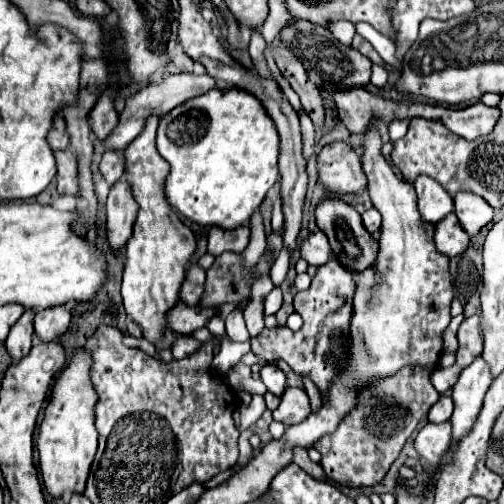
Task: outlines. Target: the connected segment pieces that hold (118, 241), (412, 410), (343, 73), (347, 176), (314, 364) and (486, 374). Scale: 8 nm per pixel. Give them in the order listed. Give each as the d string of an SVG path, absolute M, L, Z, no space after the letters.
M127 180L111 186L107 198L107 240L111 248L121 248L131 238L131 228L137 216L137 202Z
M403 368L395 376L365 388L359 406L341 420L333 434L325 436L315 446L321 454L321 466L327 478L349 488L371 488L379 484L411 432L419 422L427 420L427 414L437 400L439 392L433 388L429 372L423 368Z
M295 20L293 24L285 26L279 32L279 36L289 48L297 48L299 58L303 60L301 64L307 70L307 76L313 80L313 84L319 84L321 90L335 94L335 92L345 92L349 88L361 88L361 86L365 88L369 84L371 66L373 66L371 60L365 58L355 48L337 42L327 28L315 26L313 22L307 20Z
M347 142L323 146L319 158L319 182L337 194L359 194L367 190L367 178L361 168L361 156Z
M331 258L325 266L315 274L311 288L305 292L297 292L293 306L295 312L303 318L303 328L299 332L291 332L287 328L263 330L259 336L251 338L251 350L257 358L267 363L278 359L285 360L293 372L301 376L309 376L319 390L325 390L329 382L341 372L345 366L345 352L349 342L349 318L353 312L353 292L355 280L353 274L343 268L335 258Z
M477 356L459 376L453 386L455 412L451 416L453 424L453 442L457 442L469 428L475 424L475 418L483 406L483 396L493 382L493 374L481 356Z

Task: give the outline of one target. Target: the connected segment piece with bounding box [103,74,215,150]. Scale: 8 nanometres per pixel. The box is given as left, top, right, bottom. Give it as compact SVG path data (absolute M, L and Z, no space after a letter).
M171 74L163 82L159 82L159 84L149 84L147 88L141 88L135 96L127 98L127 106L123 108L123 112L119 116L119 126L111 132L111 136L107 140L103 140L103 144L113 148L113 150L125 150L135 140L135 136L139 136L143 132L145 120L149 116L163 116L165 112L173 110L173 106L179 106L185 100L201 96L203 92L211 90L213 86L215 86L215 80L209 74L203 74L203 76L195 76L195 74Z

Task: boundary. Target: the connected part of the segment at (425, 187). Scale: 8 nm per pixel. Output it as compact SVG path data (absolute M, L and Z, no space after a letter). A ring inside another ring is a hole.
M421 174L413 186L419 196L419 212L423 220L435 224L453 210L451 194L445 192L445 188L441 188L441 184L437 184L431 176Z

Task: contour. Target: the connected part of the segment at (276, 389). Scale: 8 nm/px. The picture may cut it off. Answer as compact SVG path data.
M265 364L265 366L261 368L261 374L259 374L259 376L261 376L261 382L267 386L267 390L273 392L275 396L281 396L283 390L287 388L283 370L279 370L279 368L273 366L273 364Z

